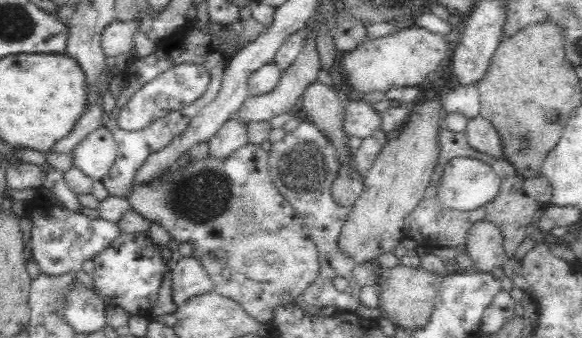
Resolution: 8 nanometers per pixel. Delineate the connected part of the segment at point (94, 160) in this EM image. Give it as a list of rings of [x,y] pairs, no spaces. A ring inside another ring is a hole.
[[[101,127],[86,134],[71,150],[72,164],[95,180],[105,175],[118,156],[119,146],[113,135]]]

